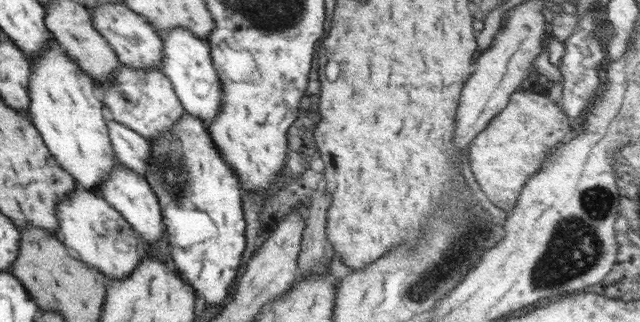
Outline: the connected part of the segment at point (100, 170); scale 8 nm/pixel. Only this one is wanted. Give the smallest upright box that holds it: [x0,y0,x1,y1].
[31,40,117,193]

